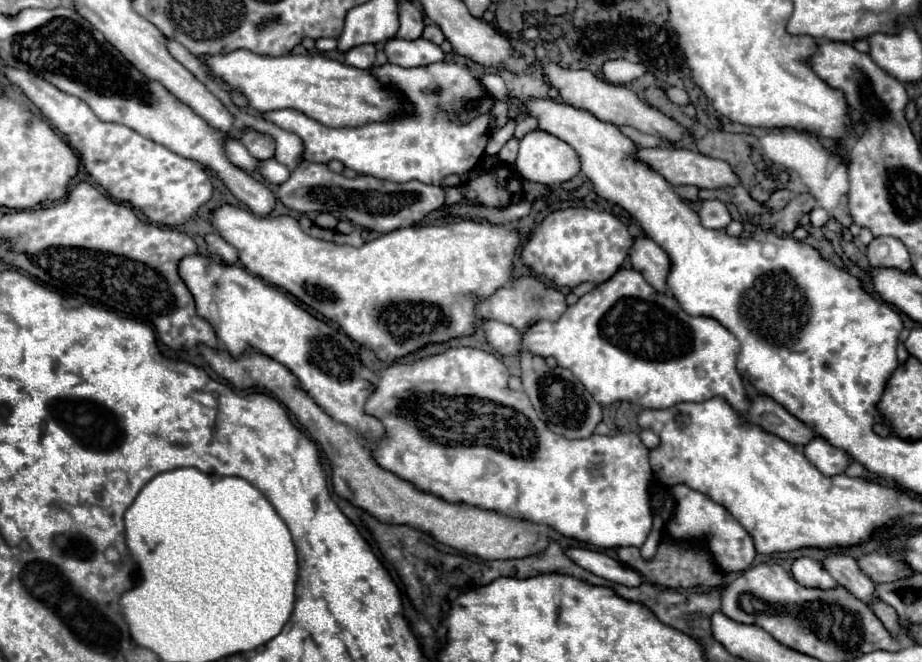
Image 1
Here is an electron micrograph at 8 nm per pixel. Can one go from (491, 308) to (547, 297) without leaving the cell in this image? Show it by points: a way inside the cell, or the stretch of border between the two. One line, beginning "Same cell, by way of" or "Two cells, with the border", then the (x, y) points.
Same cell, by way of (520, 307)

